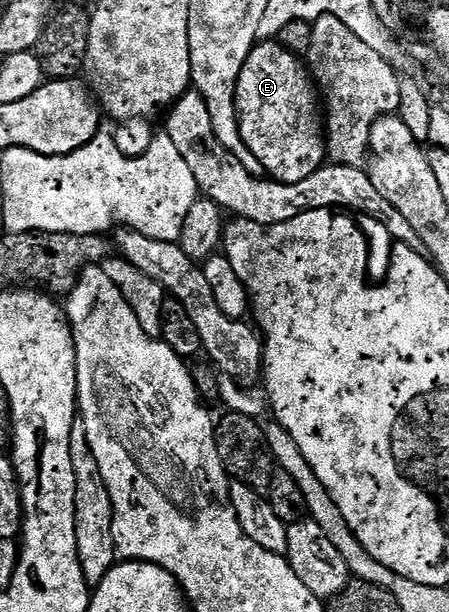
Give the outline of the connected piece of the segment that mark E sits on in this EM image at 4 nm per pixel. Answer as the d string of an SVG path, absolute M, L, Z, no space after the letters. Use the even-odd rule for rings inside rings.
M264 39L253 47L239 72L235 101L243 142L271 180L302 183L325 165L328 147L321 94L307 64L279 40Z

